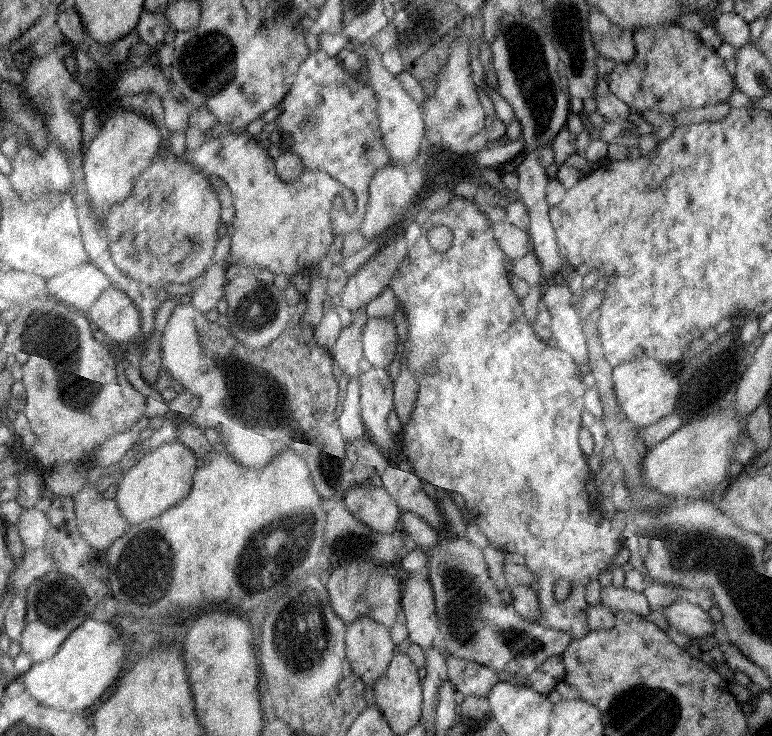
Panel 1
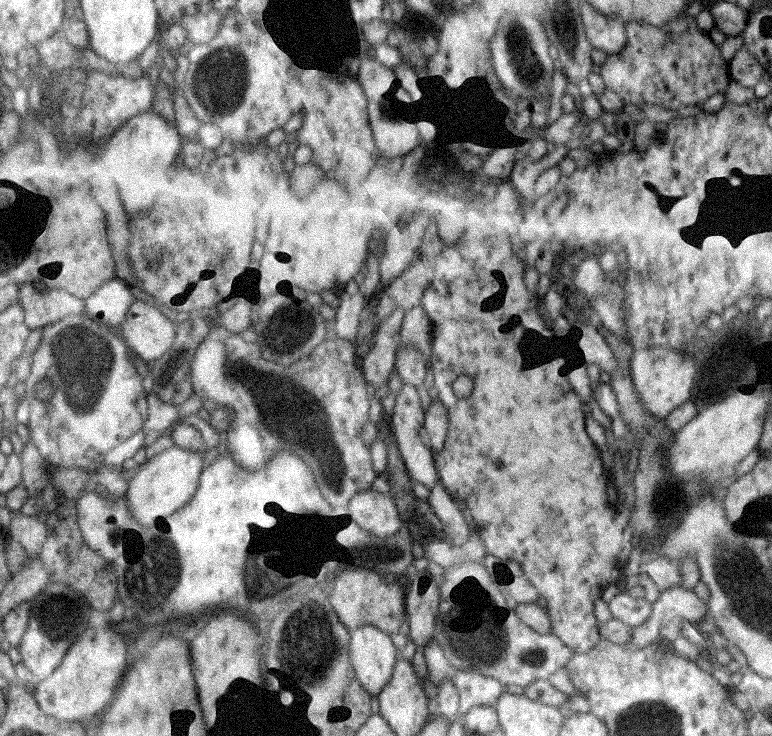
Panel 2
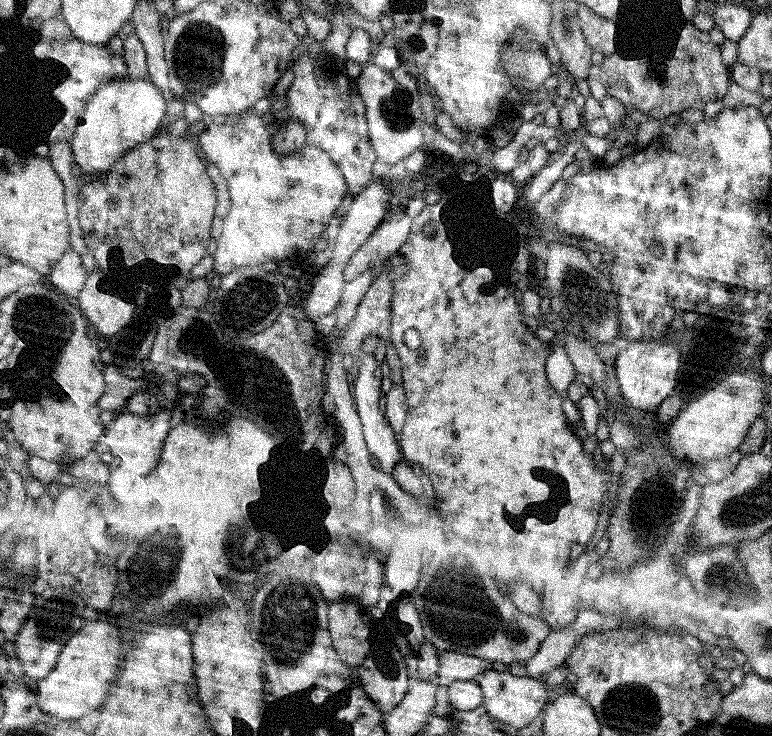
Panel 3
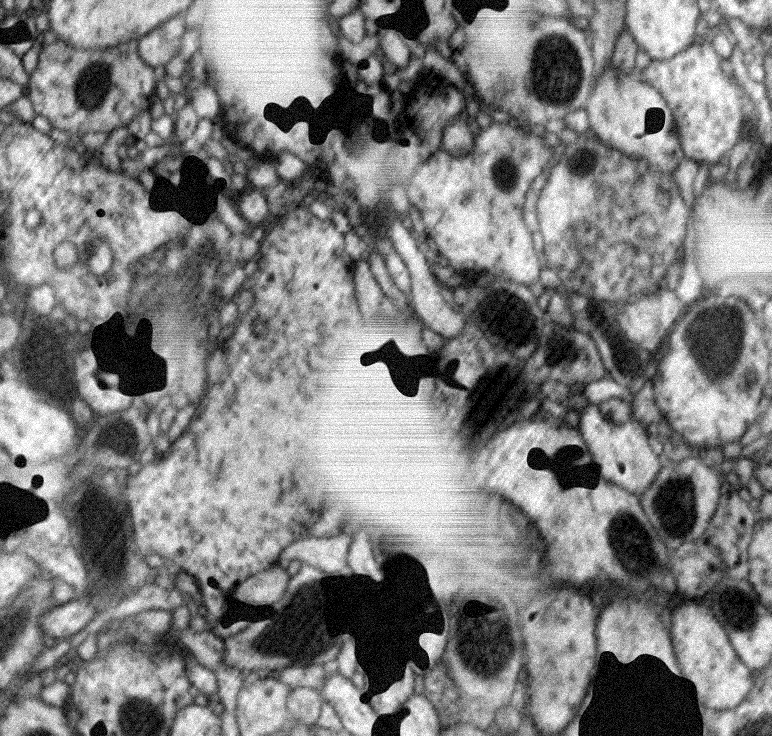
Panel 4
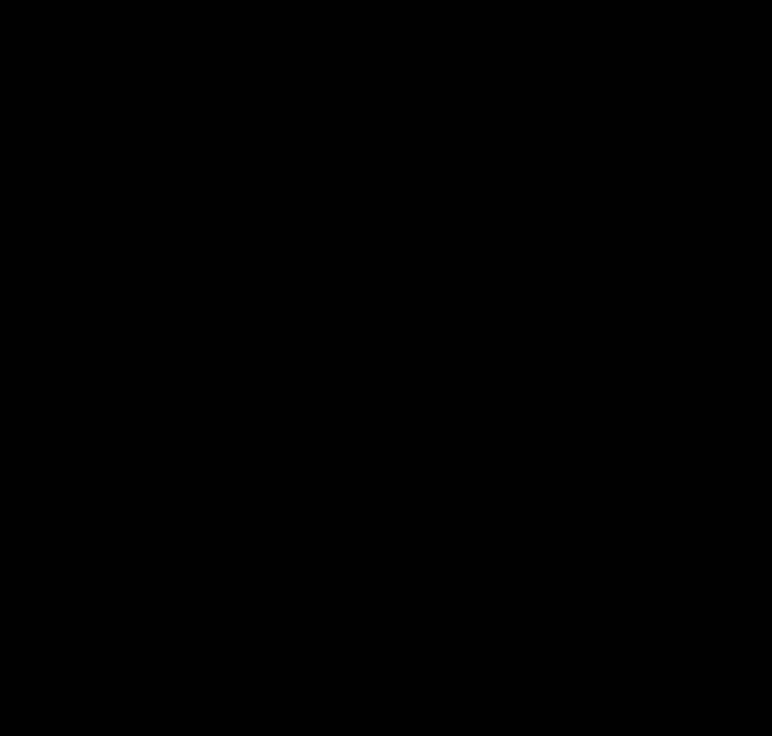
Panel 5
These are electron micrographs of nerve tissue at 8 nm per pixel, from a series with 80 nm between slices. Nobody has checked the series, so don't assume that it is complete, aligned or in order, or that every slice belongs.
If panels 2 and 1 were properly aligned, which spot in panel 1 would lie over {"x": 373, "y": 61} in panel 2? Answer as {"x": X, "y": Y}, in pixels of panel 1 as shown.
{"x": 378, "y": 71}

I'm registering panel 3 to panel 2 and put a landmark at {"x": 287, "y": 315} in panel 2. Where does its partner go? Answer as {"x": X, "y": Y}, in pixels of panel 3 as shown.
{"x": 250, "y": 288}

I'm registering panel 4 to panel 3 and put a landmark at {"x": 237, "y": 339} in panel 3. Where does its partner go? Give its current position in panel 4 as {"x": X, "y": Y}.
{"x": 516, "y": 352}

